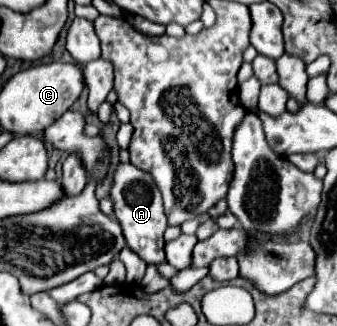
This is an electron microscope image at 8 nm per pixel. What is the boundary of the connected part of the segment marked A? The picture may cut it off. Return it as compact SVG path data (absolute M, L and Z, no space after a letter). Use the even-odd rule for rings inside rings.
M119 165L117 173L115 173L115 185L111 189L111 197L115 203L115 215L123 227L123 235L127 239L127 245L147 263L153 261L157 265L167 263L165 259L165 241L163 241L163 233L167 229L167 217L163 211L163 197L161 191L157 187L157 183L153 181L153 177L141 169L137 169L135 165Z

